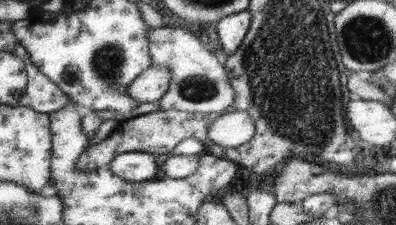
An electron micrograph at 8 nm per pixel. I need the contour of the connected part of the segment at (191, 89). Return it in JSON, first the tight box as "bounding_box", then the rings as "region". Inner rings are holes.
{"bounding_box":[148,26,236,116],"region":[[[161,26],[150,28],[148,30],[150,37],[150,53],[152,53],[152,66],[166,67],[172,71],[172,84],[169,91],[164,94],[159,101],[160,110],[180,112],[192,112],[194,114],[203,114],[209,116],[211,113],[222,114],[232,108],[236,100],[236,89],[234,89],[232,80],[230,80],[230,71],[225,67],[224,59],[221,53],[217,53],[213,48],[205,45],[205,42],[190,29],[171,28]]]}

